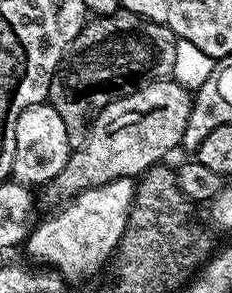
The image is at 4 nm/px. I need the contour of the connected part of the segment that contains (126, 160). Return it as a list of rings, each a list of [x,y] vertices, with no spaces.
[[[168,77],[149,82],[105,106],[90,123],[86,143],[71,153],[68,164],[60,168],[51,182],[45,183],[47,200],[61,203],[82,190],[103,186],[117,178],[137,179],[150,167],[159,165],[174,149],[182,146],[191,101],[191,91]]]

